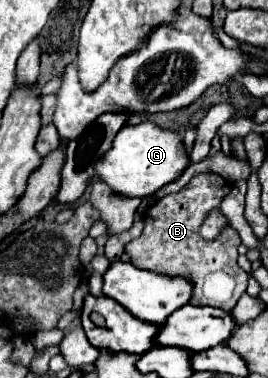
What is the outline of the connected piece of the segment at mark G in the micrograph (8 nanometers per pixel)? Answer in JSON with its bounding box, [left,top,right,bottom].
[94,122,190,198]

